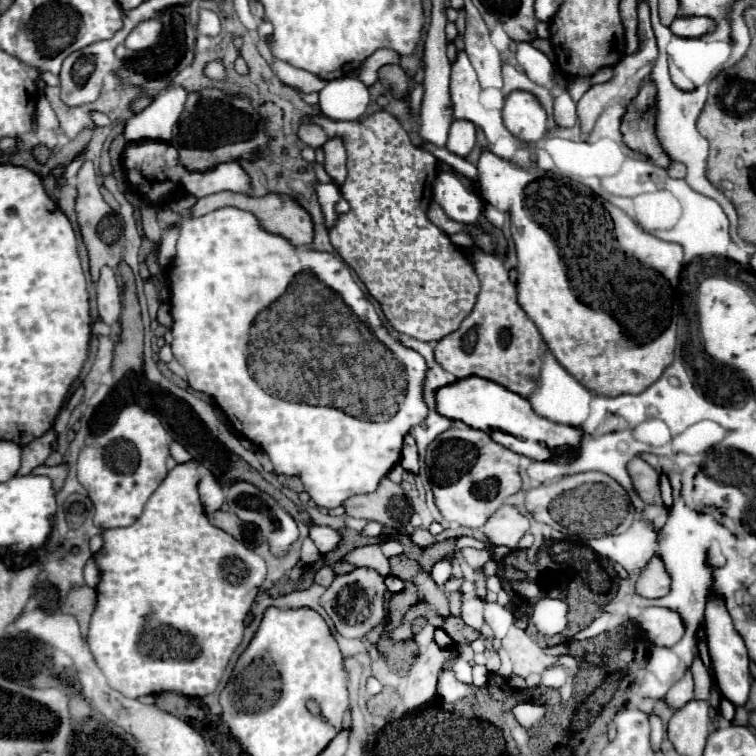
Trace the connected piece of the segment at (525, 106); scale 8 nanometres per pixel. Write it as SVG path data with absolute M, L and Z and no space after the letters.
M512 91L506 97L502 119L506 129L526 143L540 141L548 131L546 109L528 91Z

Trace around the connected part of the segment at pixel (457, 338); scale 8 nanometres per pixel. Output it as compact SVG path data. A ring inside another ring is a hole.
M476 247L468 249L468 259L474 265L474 271L480 279L480 293L476 299L476 307L454 333L442 337L436 343L434 359L444 371L456 377L468 377L468 375L486 377L522 397L530 397L540 379L540 367L542 367L542 355L544 355L542 335L516 303L516 287L510 281L509 272L504 267L504 263L496 255L490 255ZM474 325L478 325L476 327L478 341L474 345L474 351L466 353L462 349L462 337Z

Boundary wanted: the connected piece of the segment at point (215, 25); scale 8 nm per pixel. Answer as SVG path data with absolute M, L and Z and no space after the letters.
M202 9L200 11L200 21L198 21L198 33L200 35L218 35L220 33L220 19L214 11L208 11L208 9Z

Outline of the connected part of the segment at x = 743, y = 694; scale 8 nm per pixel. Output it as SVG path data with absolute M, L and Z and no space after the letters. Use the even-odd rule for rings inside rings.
M708 601L706 605L706 639L708 639L708 651L710 651L710 659L712 659L712 667L716 673L716 683L720 693L732 701L736 707L738 705L746 705L748 695L750 695L750 685L752 685L752 675L750 675L750 659L748 659L748 651L746 645L742 641L742 637L734 631L732 619L726 611L726 607L722 605L722 601Z

